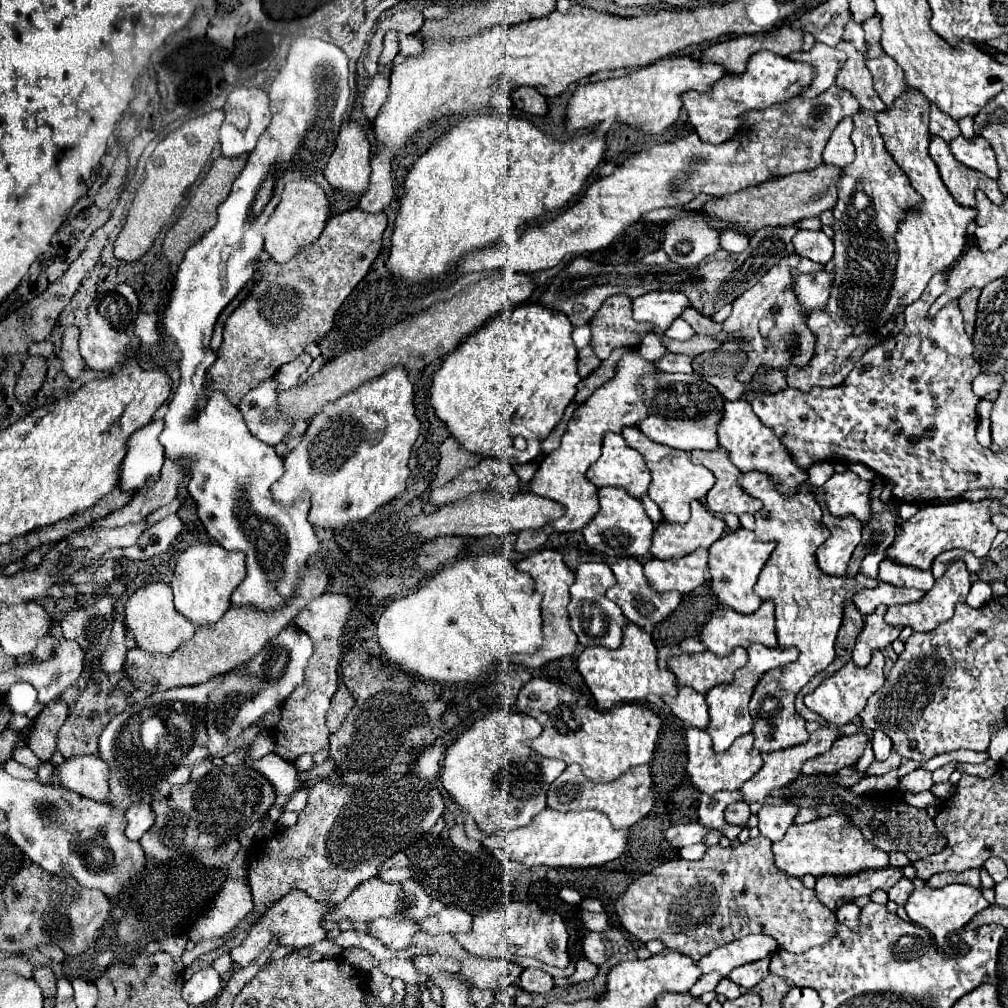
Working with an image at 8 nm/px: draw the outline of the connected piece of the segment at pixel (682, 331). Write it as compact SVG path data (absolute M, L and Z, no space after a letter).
M675 319L665 335L671 337L671 339L677 339L677 341L687 341L687 339L693 337L693 329L691 329L691 325L687 321Z

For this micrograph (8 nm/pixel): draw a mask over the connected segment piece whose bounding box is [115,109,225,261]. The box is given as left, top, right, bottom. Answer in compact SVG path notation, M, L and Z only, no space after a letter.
M221 109L209 111L201 117L185 121L179 129L169 133L153 151L153 155L147 159L145 169L145 181L141 183L133 205L129 209L127 221L115 241L115 257L121 261L137 261L141 255L147 253L147 249L153 245L155 235L159 229L167 223L167 219L173 215L177 205L183 201L183 193L187 187L195 183L199 177L203 165L207 163L213 147L219 141L219 127L225 119L225 113Z

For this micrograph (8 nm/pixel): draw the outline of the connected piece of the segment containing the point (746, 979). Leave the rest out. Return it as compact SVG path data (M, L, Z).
M765 957L765 959L753 961L753 963L741 965L729 973L729 979L745 989L753 989L761 979L765 979L769 975L769 961L771 961L771 957Z

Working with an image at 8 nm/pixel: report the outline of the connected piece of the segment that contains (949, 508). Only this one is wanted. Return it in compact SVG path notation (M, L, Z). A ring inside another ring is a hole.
M981 499L981 501L953 501L941 505L927 505L919 509L917 515L901 523L897 539L889 547L887 557L901 565L911 565L917 569L931 569L931 563L939 553L955 547L967 549L977 557L985 557L997 535L997 527L991 523L989 505L991 499Z

